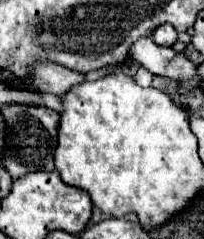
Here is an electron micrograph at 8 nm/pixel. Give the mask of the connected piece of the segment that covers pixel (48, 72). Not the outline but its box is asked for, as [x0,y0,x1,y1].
[29,62,85,96]

